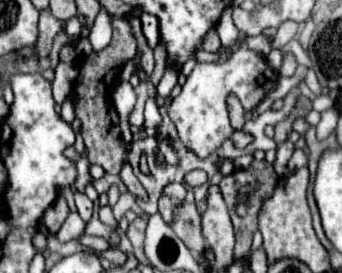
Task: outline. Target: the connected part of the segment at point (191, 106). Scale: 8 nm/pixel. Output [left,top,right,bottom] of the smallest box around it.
[169,48,243,158]

